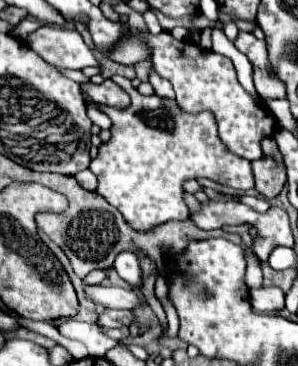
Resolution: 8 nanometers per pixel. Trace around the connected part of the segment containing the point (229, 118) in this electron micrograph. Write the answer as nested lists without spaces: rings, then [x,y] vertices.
[[[162,31],[160,35],[142,33],[142,39],[150,47],[150,63],[152,71],[156,71],[162,79],[168,79],[174,85],[176,101],[186,113],[200,113],[210,109],[218,121],[218,137],[220,141],[238,157],[248,161],[262,159],[262,139],[272,137],[276,129],[280,129],[276,117],[266,109],[262,101],[256,101],[236,79],[236,69],[232,61],[214,51],[202,51],[198,43],[192,39],[178,41],[172,33]]]

